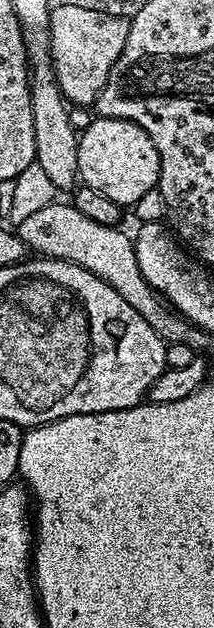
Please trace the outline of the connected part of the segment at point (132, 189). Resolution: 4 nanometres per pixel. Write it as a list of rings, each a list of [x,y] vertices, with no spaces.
[[[108,116],[92,119],[89,130],[79,133],[77,146],[78,179],[101,190],[120,206],[134,206],[137,198],[149,194],[161,180],[161,161],[157,146],[141,126]]]

